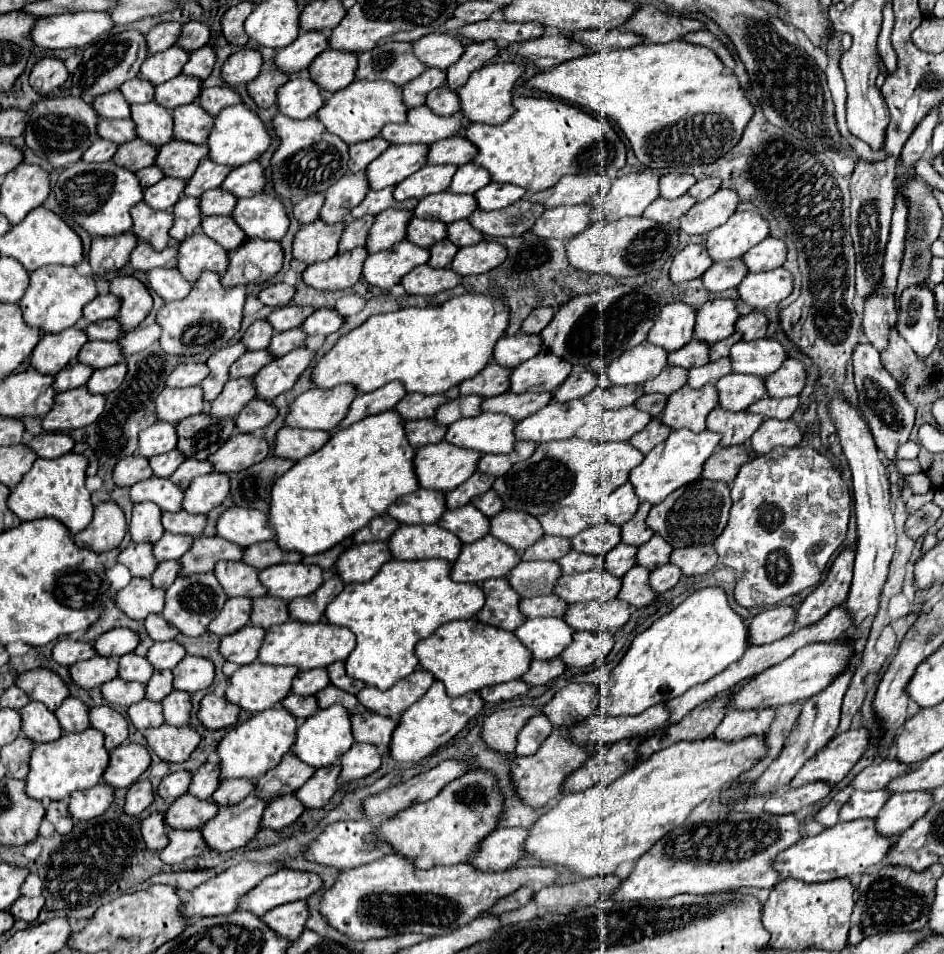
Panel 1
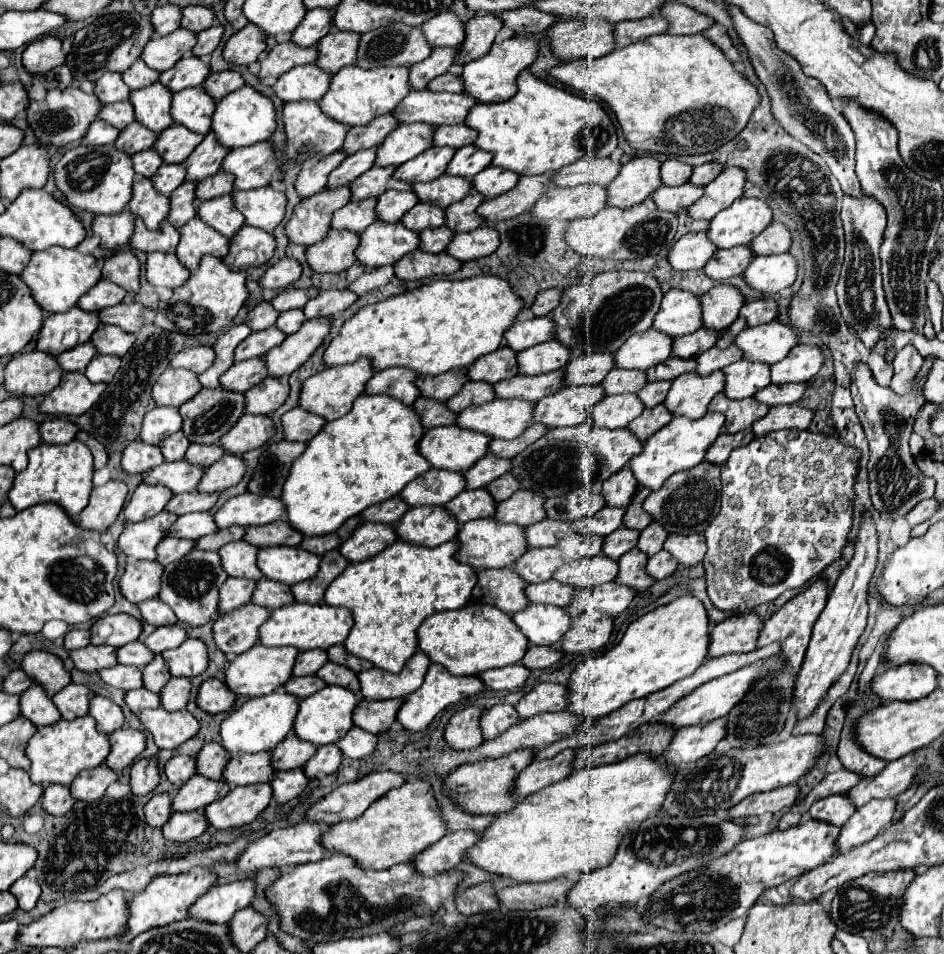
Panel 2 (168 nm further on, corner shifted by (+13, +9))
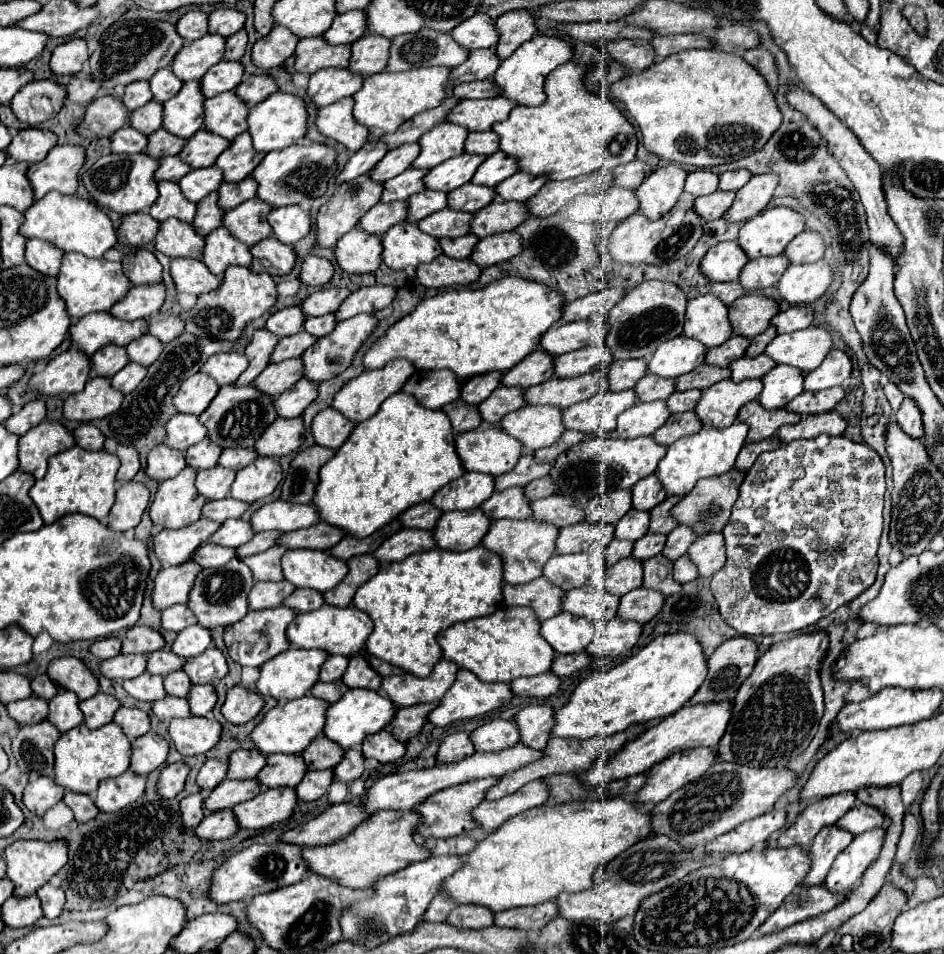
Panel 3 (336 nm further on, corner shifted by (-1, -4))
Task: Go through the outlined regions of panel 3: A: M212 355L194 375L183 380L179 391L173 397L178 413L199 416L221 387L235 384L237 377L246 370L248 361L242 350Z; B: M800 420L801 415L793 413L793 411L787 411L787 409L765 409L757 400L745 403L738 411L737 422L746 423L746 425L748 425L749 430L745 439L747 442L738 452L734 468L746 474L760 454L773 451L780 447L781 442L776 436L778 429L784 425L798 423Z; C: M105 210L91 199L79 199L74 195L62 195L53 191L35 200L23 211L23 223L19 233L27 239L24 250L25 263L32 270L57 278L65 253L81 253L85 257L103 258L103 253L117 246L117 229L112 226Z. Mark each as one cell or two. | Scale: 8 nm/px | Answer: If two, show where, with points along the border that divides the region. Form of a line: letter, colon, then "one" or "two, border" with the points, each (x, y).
A: two, border (199, 371), (207, 374), (220, 387)
B: two, border (775, 435), (756, 442), (747, 442)
C: two, border (27, 240), (29, 238), (39, 238), (42, 241), (59, 247), (65, 252)

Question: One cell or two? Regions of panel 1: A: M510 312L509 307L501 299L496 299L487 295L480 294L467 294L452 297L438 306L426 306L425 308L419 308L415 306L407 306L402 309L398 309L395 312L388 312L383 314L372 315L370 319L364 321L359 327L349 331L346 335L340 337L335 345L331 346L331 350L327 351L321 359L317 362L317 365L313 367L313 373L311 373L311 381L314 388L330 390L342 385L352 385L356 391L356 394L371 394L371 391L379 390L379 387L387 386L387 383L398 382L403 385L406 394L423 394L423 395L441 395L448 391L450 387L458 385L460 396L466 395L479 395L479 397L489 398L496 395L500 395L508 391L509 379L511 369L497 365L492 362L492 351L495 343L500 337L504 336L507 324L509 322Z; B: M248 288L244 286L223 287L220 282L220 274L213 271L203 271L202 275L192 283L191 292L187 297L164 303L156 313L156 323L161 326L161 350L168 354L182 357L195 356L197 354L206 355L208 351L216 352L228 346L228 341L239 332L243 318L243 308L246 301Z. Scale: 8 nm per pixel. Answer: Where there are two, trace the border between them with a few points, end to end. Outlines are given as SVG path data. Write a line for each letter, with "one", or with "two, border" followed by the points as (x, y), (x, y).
A: two, border (491, 361), (471, 378), (463, 380), (458, 386)
B: one

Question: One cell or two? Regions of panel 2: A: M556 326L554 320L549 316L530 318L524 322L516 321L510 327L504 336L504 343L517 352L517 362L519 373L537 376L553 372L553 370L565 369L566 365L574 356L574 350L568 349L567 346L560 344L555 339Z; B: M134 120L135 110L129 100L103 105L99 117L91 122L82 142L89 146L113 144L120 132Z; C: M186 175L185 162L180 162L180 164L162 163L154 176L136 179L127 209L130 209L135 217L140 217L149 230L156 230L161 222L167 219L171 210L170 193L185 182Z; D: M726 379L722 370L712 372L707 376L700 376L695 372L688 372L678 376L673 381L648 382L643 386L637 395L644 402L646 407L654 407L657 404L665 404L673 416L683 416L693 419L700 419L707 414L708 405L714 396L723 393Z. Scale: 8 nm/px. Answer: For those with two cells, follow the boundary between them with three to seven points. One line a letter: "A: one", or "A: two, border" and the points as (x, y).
A: two, border (554, 339), (547, 339), (517, 352)
B: two, border (99, 117), (110, 124), (120, 131)
C: two, border (151, 176), (153, 186), (168, 197)
D: two, border (671, 381), (665, 395), (665, 400), (662, 402)

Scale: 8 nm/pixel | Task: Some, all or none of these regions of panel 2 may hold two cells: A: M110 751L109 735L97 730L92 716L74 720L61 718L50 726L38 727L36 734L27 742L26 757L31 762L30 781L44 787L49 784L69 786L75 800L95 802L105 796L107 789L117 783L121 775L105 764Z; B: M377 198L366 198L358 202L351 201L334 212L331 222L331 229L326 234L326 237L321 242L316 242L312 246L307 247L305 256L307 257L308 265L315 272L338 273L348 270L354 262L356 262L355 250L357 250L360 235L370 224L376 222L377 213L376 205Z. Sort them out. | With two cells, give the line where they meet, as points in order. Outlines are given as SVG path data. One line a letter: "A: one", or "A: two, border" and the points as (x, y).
A: two, border (104, 763), (82, 769), (70, 782), (70, 786)
B: two, border (331, 228), (349, 229), (358, 234)

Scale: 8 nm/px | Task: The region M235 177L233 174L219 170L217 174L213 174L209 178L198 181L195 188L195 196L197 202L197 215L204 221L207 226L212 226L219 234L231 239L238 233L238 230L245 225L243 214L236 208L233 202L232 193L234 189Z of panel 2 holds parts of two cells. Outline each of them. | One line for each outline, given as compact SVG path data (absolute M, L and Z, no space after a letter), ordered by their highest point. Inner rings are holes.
M219 170L217 174L198 181L195 188L196 202L212 200L212 198L223 196L223 194L231 194L235 191L234 180L233 174Z
M231 194L197 202L197 215L207 226L231 239L245 225L243 214L236 208Z

